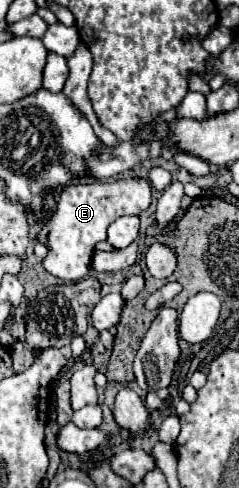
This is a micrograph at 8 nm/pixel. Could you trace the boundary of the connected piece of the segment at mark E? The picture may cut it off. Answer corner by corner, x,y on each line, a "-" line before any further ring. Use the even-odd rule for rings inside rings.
120,180
120,182
90,182
90,184
68,184
60,192
58,212
40,230
38,242
50,248
44,258
44,268
62,280
80,280
88,274
92,262
92,250
96,242
106,238
106,228
124,214
144,212
150,206
152,194
148,180

